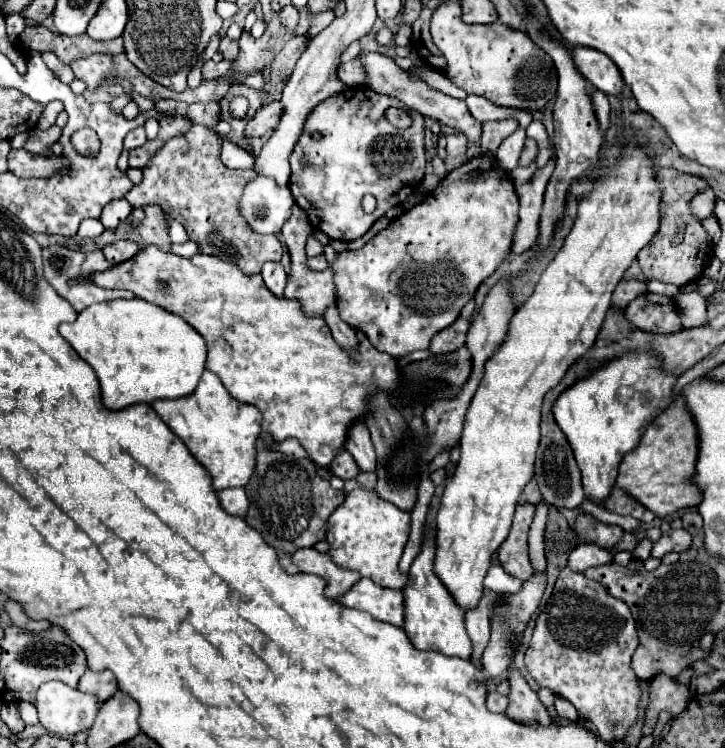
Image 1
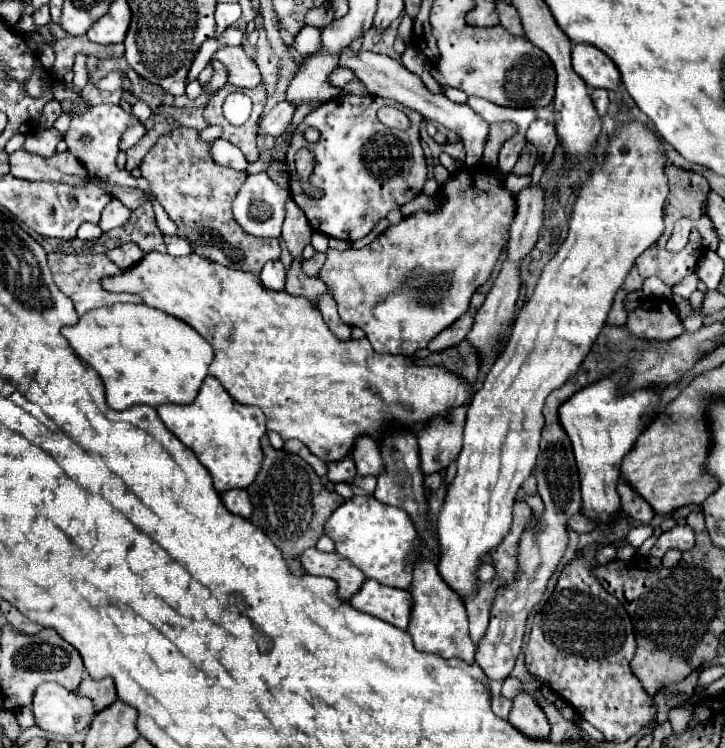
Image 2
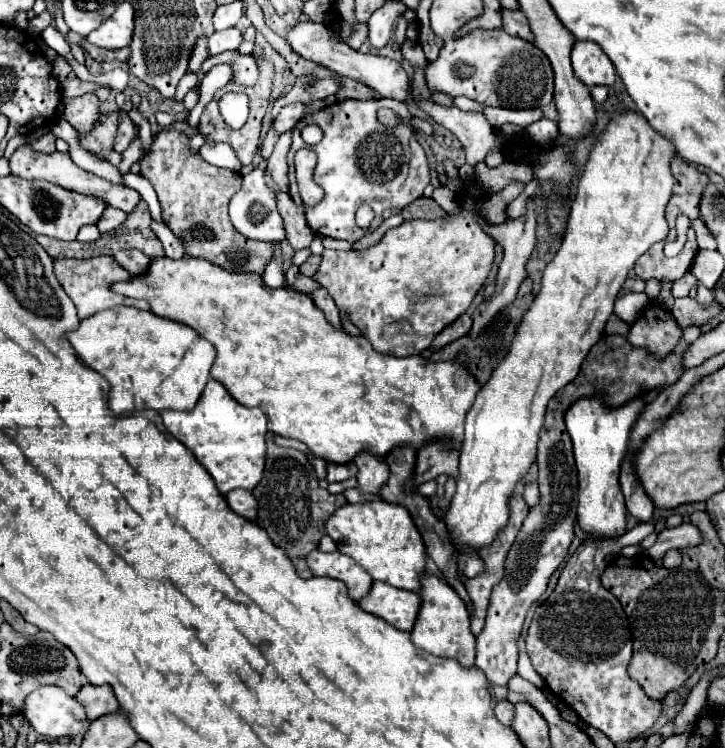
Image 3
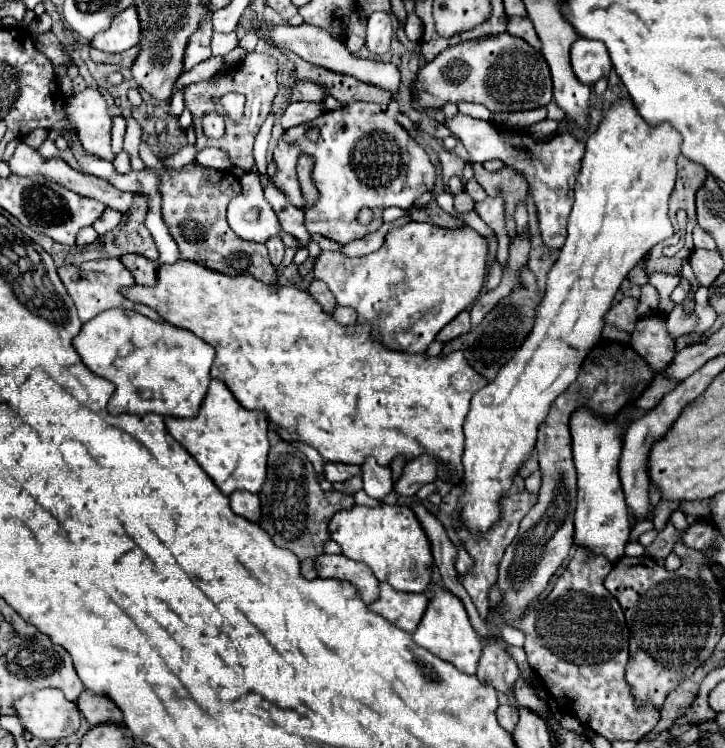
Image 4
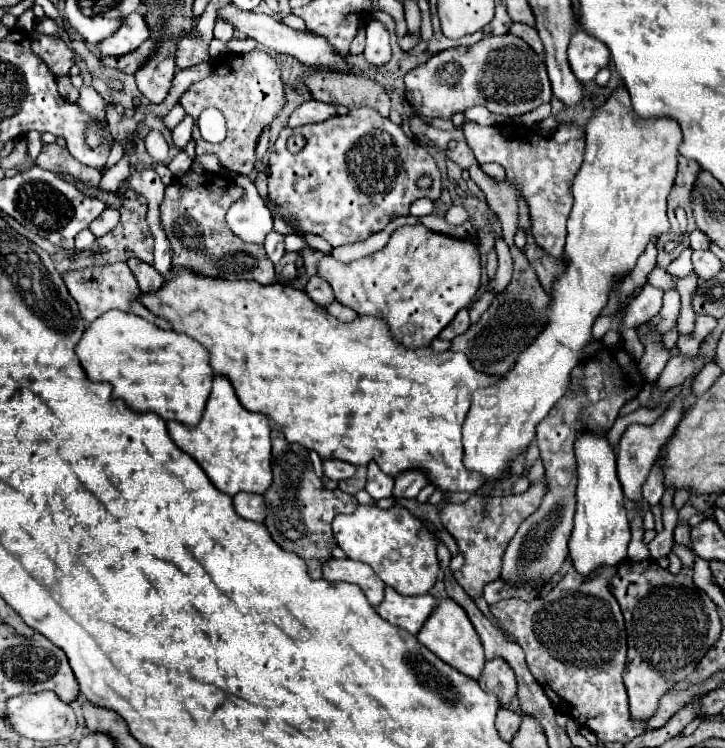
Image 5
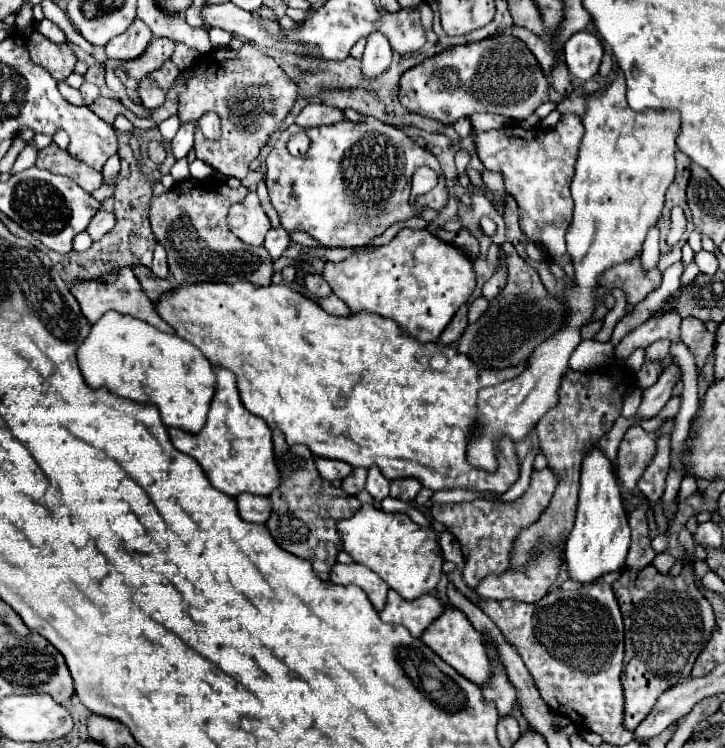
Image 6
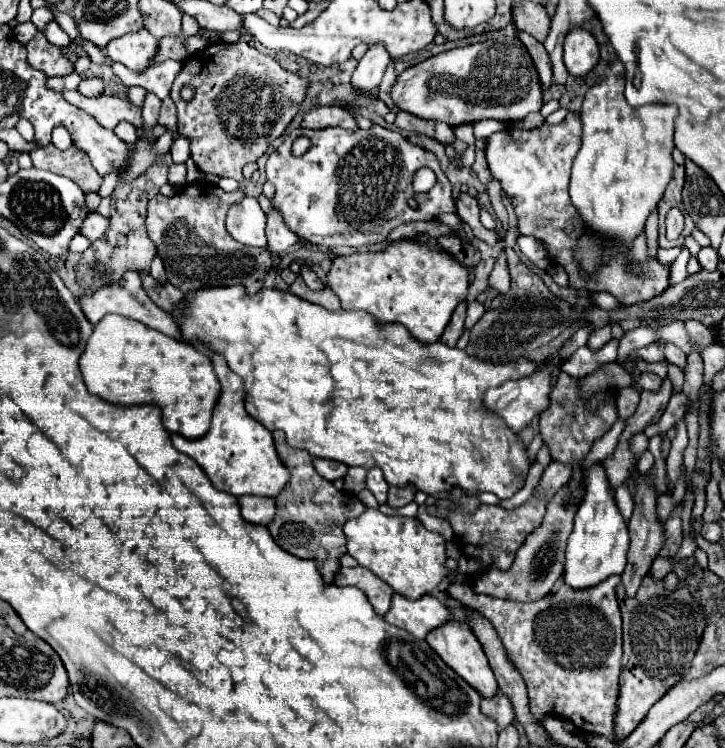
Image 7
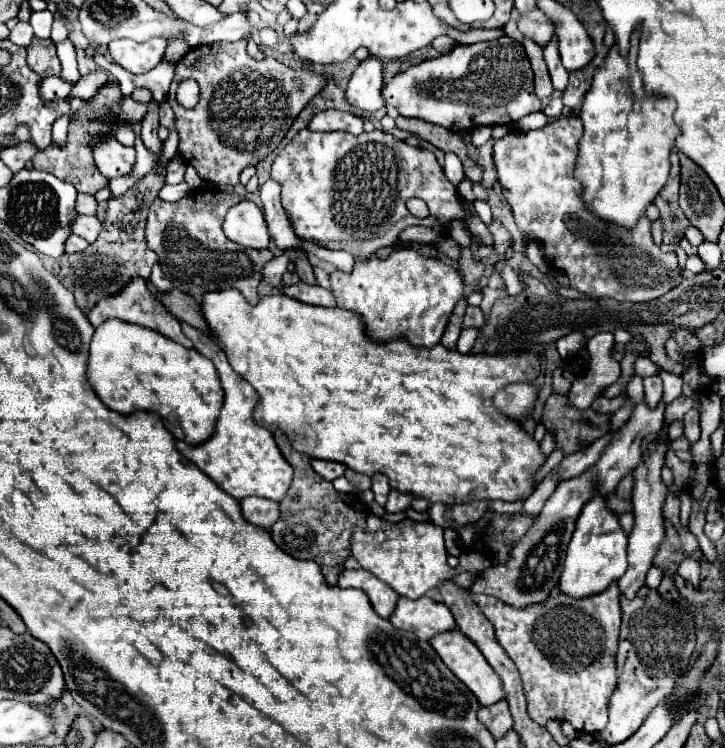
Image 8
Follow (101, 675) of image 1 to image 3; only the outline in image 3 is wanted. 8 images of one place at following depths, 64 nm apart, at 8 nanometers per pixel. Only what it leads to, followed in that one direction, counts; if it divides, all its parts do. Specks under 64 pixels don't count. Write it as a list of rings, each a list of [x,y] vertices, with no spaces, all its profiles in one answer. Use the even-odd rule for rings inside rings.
[[[84,684],[76,696],[78,702],[86,706],[86,714],[90,720],[96,720],[102,714],[110,714],[118,710],[118,700],[114,692],[108,688],[108,684],[94,686],[94,684]]]

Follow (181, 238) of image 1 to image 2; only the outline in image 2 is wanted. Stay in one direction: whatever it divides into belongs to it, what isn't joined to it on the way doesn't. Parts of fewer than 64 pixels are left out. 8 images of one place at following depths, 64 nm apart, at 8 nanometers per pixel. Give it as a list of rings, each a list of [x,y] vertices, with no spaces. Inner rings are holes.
[[[154,204],[154,212],[156,212],[156,220],[158,220],[158,226],[164,234],[170,234],[170,236],[178,236],[178,228],[176,224],[172,224],[172,220],[168,218],[168,214],[164,212],[164,208],[160,204]]]

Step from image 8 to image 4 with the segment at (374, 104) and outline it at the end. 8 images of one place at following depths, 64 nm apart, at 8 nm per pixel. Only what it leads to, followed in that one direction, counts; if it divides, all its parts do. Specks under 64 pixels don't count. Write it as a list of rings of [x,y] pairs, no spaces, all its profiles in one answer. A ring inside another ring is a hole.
[[[374,12],[368,16],[368,36],[366,46],[372,54],[386,54],[390,50],[390,40],[394,36],[392,14],[390,12]]]

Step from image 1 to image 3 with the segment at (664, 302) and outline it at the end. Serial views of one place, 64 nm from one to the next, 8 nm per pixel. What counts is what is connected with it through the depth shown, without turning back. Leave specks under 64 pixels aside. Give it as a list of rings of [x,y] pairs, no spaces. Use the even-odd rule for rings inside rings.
[[[650,304],[644,310],[644,316],[634,320],[628,330],[628,340],[632,346],[648,348],[650,352],[656,352],[658,358],[672,352],[680,338],[682,328],[674,320],[674,316],[658,304]]]

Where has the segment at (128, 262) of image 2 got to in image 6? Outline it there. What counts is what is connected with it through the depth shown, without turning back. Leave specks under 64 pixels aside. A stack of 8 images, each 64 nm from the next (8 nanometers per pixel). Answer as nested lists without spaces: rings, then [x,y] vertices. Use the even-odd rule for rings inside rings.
[[[134,264],[132,270],[136,272],[136,278],[140,280],[140,284],[142,284],[142,288],[144,288],[144,294],[146,294],[150,300],[158,300],[160,294],[170,292],[170,290],[174,288],[168,280],[154,276],[148,266],[140,266],[140,264],[136,266],[136,264]]]

